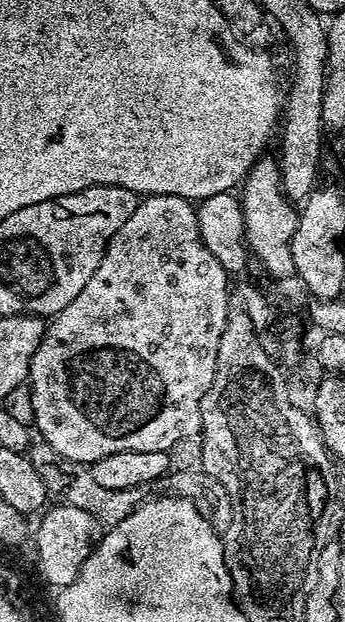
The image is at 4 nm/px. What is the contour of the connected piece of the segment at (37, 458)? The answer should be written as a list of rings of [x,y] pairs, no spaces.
[[[43,441],[34,442],[27,454],[31,465],[35,465],[35,470],[39,472],[39,477],[43,477],[50,496],[58,504],[66,503],[75,509],[83,509],[83,513],[91,513],[94,524],[105,523],[106,528],[114,527],[123,517],[131,514],[140,503],[144,503],[147,498],[145,487],[103,489],[103,485],[99,485],[95,482],[95,477],[91,477],[86,464],[76,463],[59,453],[55,453],[55,449],[51,449],[51,445],[47,445]]]

